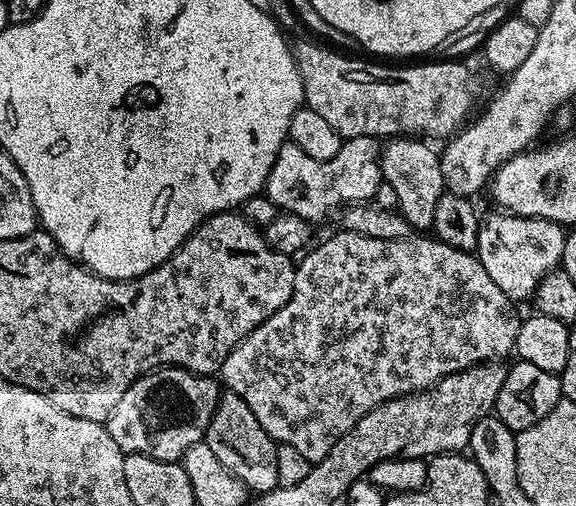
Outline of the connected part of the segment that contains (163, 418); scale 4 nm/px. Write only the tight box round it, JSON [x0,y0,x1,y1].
[107,367,222,462]

